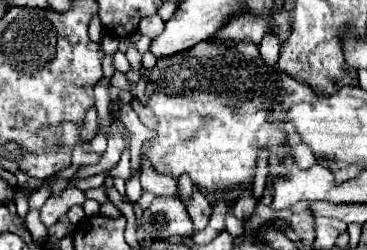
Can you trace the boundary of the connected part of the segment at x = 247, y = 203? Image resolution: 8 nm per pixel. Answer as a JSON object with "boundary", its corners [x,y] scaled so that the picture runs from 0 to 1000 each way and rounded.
{"boundary":[[[668,764],[651,796],[646,796],[646,868],[651,876],[678,876],[695,844],[695,820],[700,820],[700,796],[684,764]]]}

